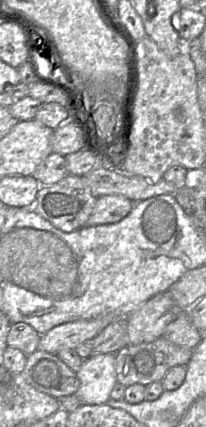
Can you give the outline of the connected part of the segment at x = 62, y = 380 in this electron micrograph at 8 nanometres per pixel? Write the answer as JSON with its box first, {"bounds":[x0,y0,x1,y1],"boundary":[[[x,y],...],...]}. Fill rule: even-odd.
{"bounds":[19,349,80,399],"boundary":[[[38,349],[28,355],[25,368],[19,375],[26,383],[36,390],[46,393],[56,399],[75,394],[80,386],[76,372],[56,354]]]}

